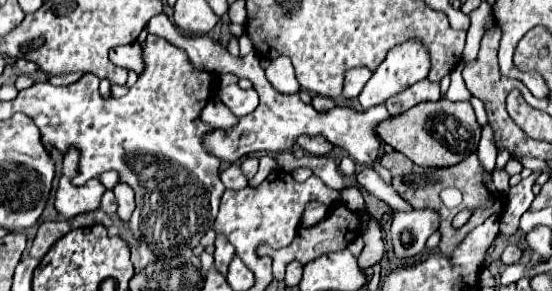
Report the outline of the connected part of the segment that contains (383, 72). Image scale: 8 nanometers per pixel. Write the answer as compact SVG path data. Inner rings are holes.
M409 39L401 45L395 45L395 49L391 49L391 53L387 53L383 65L373 73L373 77L367 81L367 85L363 87L359 101L363 105L363 109L369 109L373 105L381 105L385 103L389 97L401 93L403 89L411 87L413 83L425 79L429 75L431 69L431 57L427 47L423 47L423 43L419 39Z

